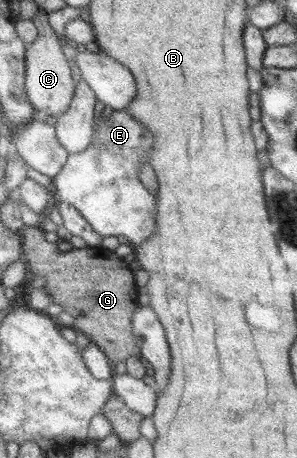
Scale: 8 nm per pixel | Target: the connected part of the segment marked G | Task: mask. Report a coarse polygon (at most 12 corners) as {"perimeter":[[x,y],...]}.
{"perimeter":[[23,227],[21,259],[50,303],[112,362],[139,356],[128,262],[60,252]]}

